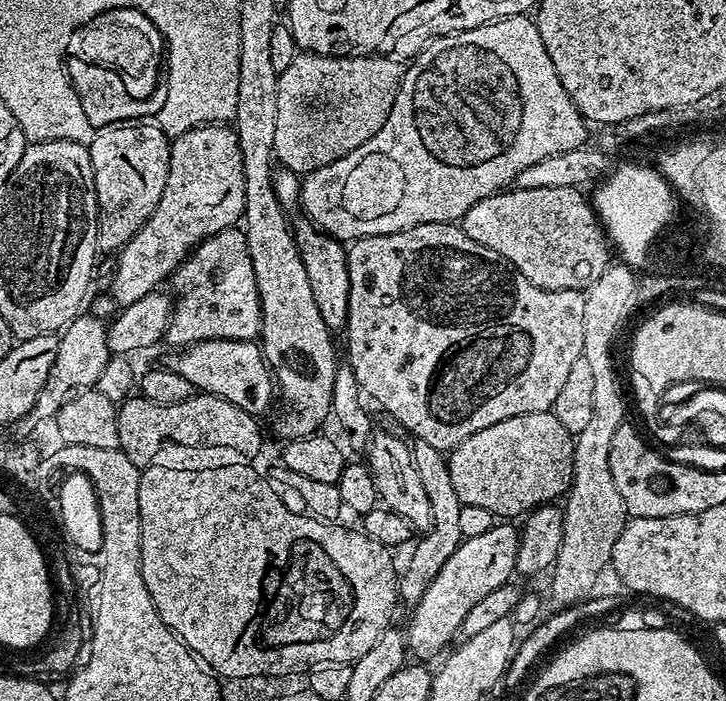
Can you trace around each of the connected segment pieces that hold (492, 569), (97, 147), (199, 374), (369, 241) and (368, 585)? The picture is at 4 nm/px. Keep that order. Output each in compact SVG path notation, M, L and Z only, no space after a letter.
M498 522L490 530L486 530L486 534L478 534L478 538L470 538L469 540L461 539L458 550L454 550L454 554L450 554L450 558L446 558L446 566L442 566L442 570L438 570L438 574L434 578L434 582L430 582L430 586L422 594L422 598L411 609L412 621L406 627L406 644L417 661L428 662L431 656L436 656L452 639L457 639L460 627L462 626L462 618L466 618L466 614L470 614L478 601L486 598L486 594L490 594L490 590L498 590L498 586L509 583L513 579L516 571L516 555L518 554L518 546L520 545L520 537L517 529L511 528L511 523Z
M121 122L99 129L88 144L90 162L94 170L94 186L96 187L96 205L100 211L100 229L96 235L96 247L101 253L119 253L126 242L142 230L142 226L154 214L158 202L162 198L162 190L166 190L166 174L170 170L170 136L167 136L156 122Z
M203 340L181 347L177 352L180 353L170 361L170 367L173 372L182 374L182 378L186 378L186 382L190 382L193 389L222 398L257 418L263 417L263 412L271 406L272 392L274 396L272 369L264 360L264 353L261 352L256 340Z
M419 224L394 234L378 234L367 236L361 240L353 240L347 245L349 266L349 314L347 327L342 336L348 339L348 357L346 363L352 368L354 378L363 395L373 400L384 412L389 412L409 437L427 442L439 452L451 453L470 434L478 434L486 430L486 426L494 426L494 422L502 422L506 418L514 418L522 414L546 412L554 406L554 398L558 398L562 385L566 382L574 362L584 355L584 297L579 288L574 290L546 290L534 286L517 268L512 267L494 250L474 242L464 232L463 227L450 224Z
M227 462L214 468L167 468L151 464L143 469L138 482L138 514L140 515L140 545L142 546L142 578L150 598L166 626L182 641L217 677L228 680L248 680L251 676L288 676L291 672L303 673L322 662L346 662L352 664L393 623L392 611L398 605L398 564L392 561L393 553L370 538L362 530L351 532L340 522L325 522L290 514L282 506L282 498L274 494L267 479L255 472L255 467L243 464L230 466Z

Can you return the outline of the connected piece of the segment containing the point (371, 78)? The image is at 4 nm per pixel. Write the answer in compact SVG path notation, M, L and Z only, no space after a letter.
M304 52L286 66L286 70L279 73L280 81L278 82L278 126L274 130L274 150L276 151L275 159L283 167L297 174L307 174L316 168L326 166L343 156L349 156L358 146L362 146L384 125L386 118L392 109L392 103L396 97L396 91L400 88L400 78L402 75L401 65L396 65L392 61L393 57L388 54L379 56L317 56L314 52Z

